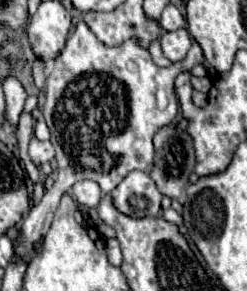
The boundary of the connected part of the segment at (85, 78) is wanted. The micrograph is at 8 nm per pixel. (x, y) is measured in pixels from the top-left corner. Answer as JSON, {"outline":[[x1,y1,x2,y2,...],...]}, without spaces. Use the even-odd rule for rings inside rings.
{"outline":[[80,20,74,28,74,32,68,36,66,48,60,52,60,56,52,62,48,80,46,80,46,102,44,102,44,118,50,128,50,142,56,150,56,166,58,166,58,178,52,188,48,188,38,204,30,208,26,218,22,220,22,240,30,244,30,252,34,250,34,244,42,240,46,234,46,228,50,228,50,220,54,210,58,208,58,202,62,194,66,194,74,182,82,178,90,178,100,184,102,192,110,194,126,174,132,170,140,170,144,174,150,174,154,168,154,136,160,128,174,122,178,114,178,96,174,92,174,78,184,68,190,68,188,61,191,61,191,70,196,64,206,67,208,75,214,77,217,72,214,68,206,66,204,55,200,46,194,41,192,50,189,50,186,58,170,66,160,68,152,62,148,48,140,46,136,38,126,40,120,46,106,46,102,44,94,32,86,26,84,20]]}

